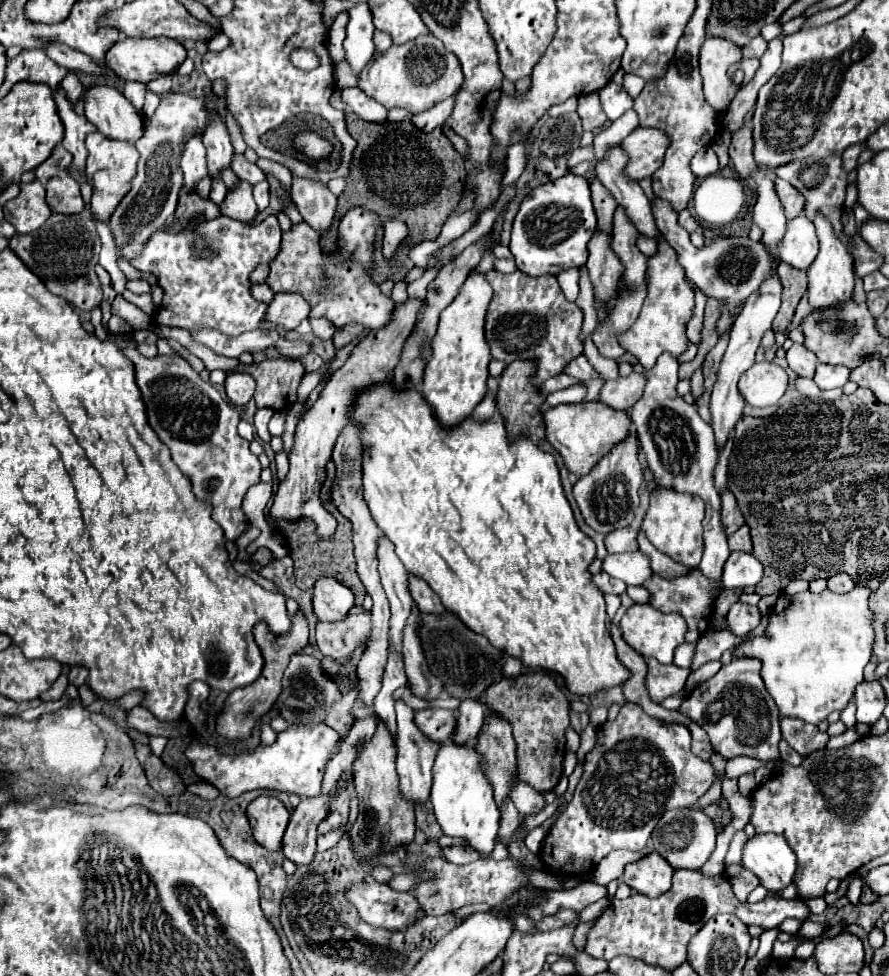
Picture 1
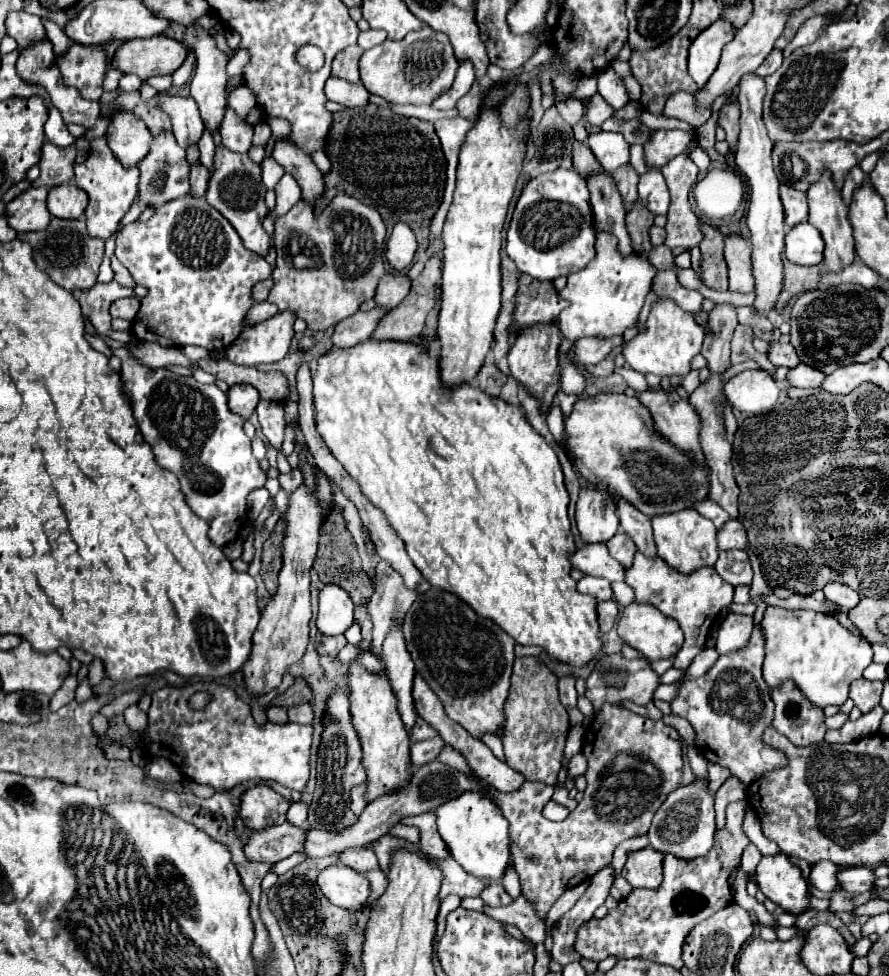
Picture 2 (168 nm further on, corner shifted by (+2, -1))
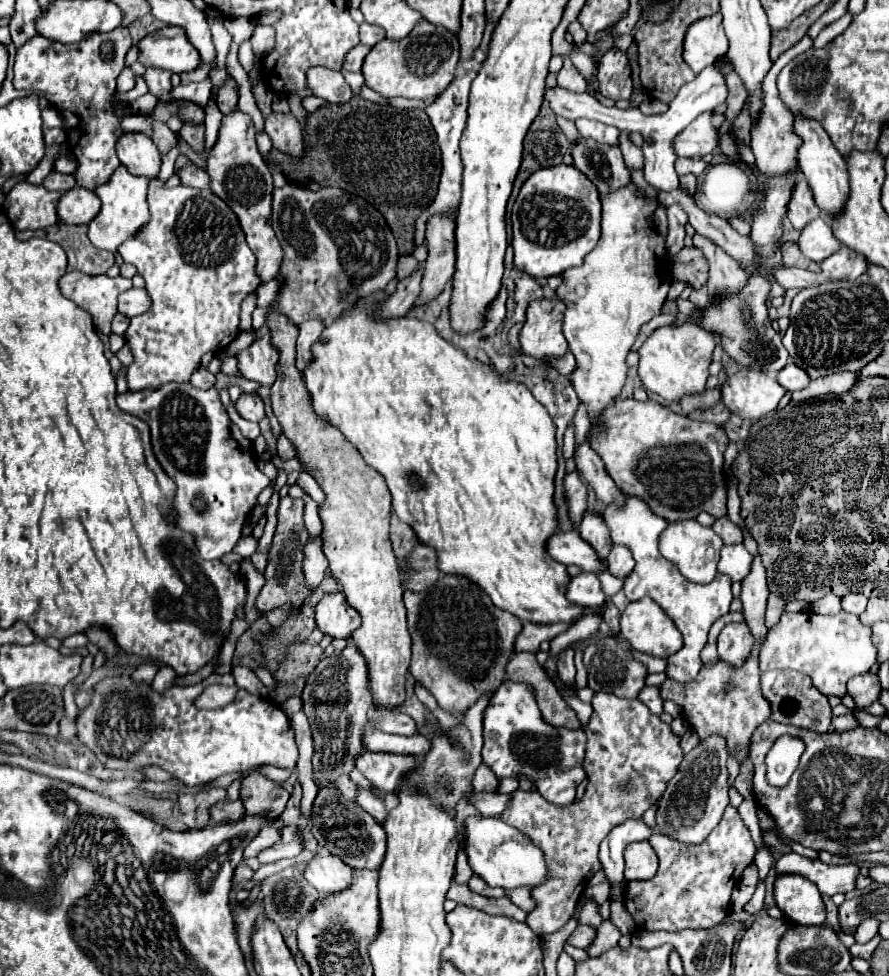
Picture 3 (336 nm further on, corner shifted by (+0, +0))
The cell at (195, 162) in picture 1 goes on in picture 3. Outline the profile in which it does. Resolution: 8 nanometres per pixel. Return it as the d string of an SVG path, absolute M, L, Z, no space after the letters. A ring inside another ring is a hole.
M146 67L146 73L142 75L142 79L150 87L152 95L156 95L160 101L168 101L168 91L172 87L170 75L172 75L172 71L158 69L158 67Z

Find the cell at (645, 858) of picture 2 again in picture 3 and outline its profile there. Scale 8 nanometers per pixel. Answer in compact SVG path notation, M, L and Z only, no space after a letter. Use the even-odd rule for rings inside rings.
M638 841L638 843L630 843L624 849L624 861L626 861L626 869L624 869L624 877L630 879L648 879L656 873L658 869L658 857L654 853L654 849L650 847L648 841Z

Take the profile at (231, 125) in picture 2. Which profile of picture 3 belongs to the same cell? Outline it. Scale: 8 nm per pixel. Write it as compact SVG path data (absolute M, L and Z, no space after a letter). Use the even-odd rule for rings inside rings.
M228 79L220 89L218 89L218 107L222 113L230 113L234 105L238 105L238 91L236 91L236 81Z

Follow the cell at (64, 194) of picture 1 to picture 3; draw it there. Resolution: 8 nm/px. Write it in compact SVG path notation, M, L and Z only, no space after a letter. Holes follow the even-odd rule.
M74 187L70 193L64 193L58 203L58 215L60 221L70 223L70 225L82 225L90 223L98 213L100 213L100 199L94 191Z

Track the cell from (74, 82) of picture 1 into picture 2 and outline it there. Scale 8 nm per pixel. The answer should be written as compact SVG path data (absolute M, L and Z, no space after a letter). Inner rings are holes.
M44 22L44 28L48 30L48 38L50 38L50 42L52 42L56 54L58 54L58 56L66 54L68 48L70 48L74 42L72 42L72 40L70 40L54 22Z

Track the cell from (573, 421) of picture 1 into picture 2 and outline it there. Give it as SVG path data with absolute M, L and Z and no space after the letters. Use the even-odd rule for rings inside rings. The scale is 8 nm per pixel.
M596 394L576 400L572 412L564 418L564 436L582 478L590 484L610 486L646 516L692 508L708 492L704 472L690 458L672 450L668 442L656 438L648 410L634 396Z

